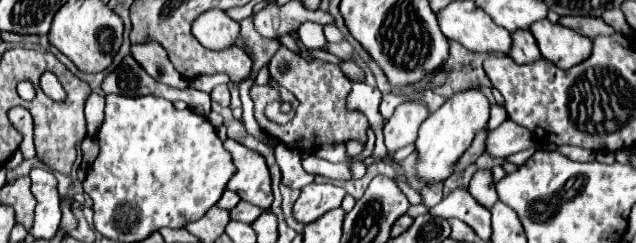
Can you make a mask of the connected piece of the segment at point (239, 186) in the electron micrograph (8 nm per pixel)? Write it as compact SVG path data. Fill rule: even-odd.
M226 140L224 148L232 154L236 174L228 182L228 190L236 192L242 200L268 210L272 204L272 190L270 190L270 172L262 154L248 150L246 146Z

